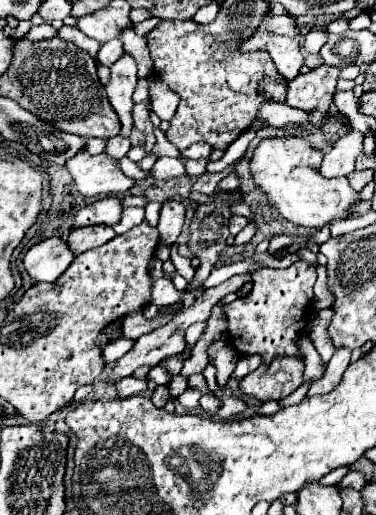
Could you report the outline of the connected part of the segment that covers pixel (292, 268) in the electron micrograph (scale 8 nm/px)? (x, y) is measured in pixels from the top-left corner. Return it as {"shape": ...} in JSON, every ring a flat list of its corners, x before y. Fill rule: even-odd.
{"shape":[[296,260,288,268,264,268,252,276,252,292,230,304,224,304,228,320,230,342,240,354,260,354,264,362,270,362,276,354,300,354,296,338,306,326,306,314,312,302,312,286,316,282,316,270,310,262]]}

